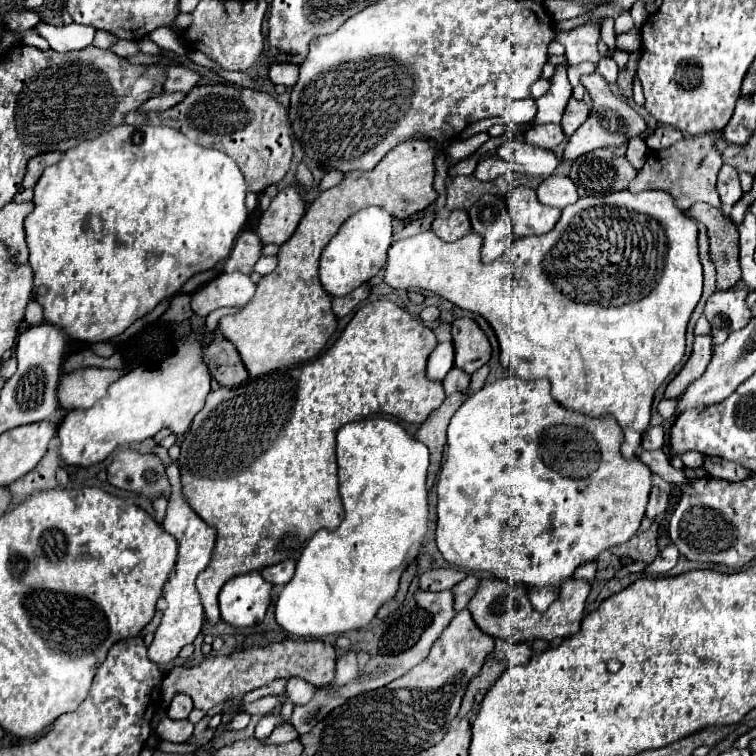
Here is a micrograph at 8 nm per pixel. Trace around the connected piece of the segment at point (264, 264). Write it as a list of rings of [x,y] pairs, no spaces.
[[[261,256],[259,262],[255,264],[255,272],[261,276],[267,276],[277,268],[277,262],[279,262],[277,256]]]

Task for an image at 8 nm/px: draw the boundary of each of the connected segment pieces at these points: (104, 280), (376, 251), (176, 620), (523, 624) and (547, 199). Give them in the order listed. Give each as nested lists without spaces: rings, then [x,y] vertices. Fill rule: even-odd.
[[[121,124],[109,132],[103,132],[95,140],[87,140],[75,148],[69,148],[57,164],[45,168],[43,176],[39,178],[39,184],[35,186],[35,198],[33,198],[35,210],[25,220],[29,266],[33,268],[33,292],[35,292],[35,302],[39,302],[43,306],[45,322],[59,326],[73,340],[91,342],[91,344],[105,342],[113,336],[119,336],[125,328],[129,328],[135,320],[149,314],[165,298],[177,294],[181,290],[181,286],[191,276],[215,268],[221,260],[225,260],[229,256],[233,242],[247,220],[245,194],[247,192],[245,192],[243,174],[227,154],[223,154],[221,150],[205,148],[197,142],[191,142],[179,130],[173,130],[167,126],[139,126],[139,128],[135,128],[135,126]]]
[[[371,206],[355,216],[351,216],[335,234],[335,238],[327,244],[321,256],[321,284],[329,296],[345,296],[347,292],[355,290],[363,282],[371,280],[383,266],[385,266],[385,256],[387,248],[393,242],[393,232],[391,232],[391,214],[385,212],[383,208]]]
[[[177,464],[167,466],[167,478],[171,482],[171,496],[169,496],[169,504],[167,504],[167,514],[163,518],[163,528],[177,538],[179,554],[177,554],[175,570],[169,576],[169,580],[165,584],[165,590],[163,590],[163,598],[167,600],[167,610],[163,614],[163,620],[161,620],[157,632],[155,632],[153,644],[149,646],[149,660],[155,662],[155,664],[169,664],[171,660],[175,660],[179,656],[179,650],[183,646],[191,644],[203,628],[205,612],[203,612],[203,606],[199,602],[199,592],[195,588],[195,578],[203,568],[207,568],[207,564],[211,560],[211,554],[213,554],[213,548],[215,548],[215,536],[217,536],[215,528],[205,524],[191,510],[191,506],[185,502],[185,498],[181,494],[181,478],[179,478]]]
[[[483,578],[479,582],[475,596],[467,604],[467,610],[471,612],[475,624],[491,638],[513,640],[513,642],[531,642],[535,638],[541,638],[541,640],[569,638],[575,632],[579,632],[589,590],[591,590],[589,582],[571,578],[569,582],[563,584],[559,598],[547,608],[547,612],[537,614],[533,606],[529,604],[529,596],[525,588],[513,586],[507,580],[499,580],[499,578]]]
[[[555,174],[545,178],[535,192],[537,192],[537,198],[541,204],[553,206],[559,210],[569,204],[575,204],[579,198],[573,180],[567,176],[555,176]]]

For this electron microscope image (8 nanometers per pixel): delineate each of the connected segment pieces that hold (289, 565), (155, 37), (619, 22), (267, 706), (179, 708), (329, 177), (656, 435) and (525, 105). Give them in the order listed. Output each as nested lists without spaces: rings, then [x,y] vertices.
[[[283,560],[279,564],[273,564],[273,566],[263,568],[261,570],[261,576],[267,582],[275,584],[275,586],[283,586],[283,584],[287,584],[291,580],[293,572],[295,572],[295,560]]]
[[[161,27],[148,35],[149,39],[155,42],[161,49],[169,50],[176,55],[187,54],[188,49],[179,36],[171,28]]]
[[[629,12],[623,14],[623,16],[619,16],[614,22],[614,32],[616,36],[633,30],[633,28],[635,28],[635,22],[633,22],[633,18],[631,18]]]
[[[267,696],[267,698],[261,698],[261,700],[255,700],[255,702],[249,702],[243,706],[243,712],[247,714],[269,714],[277,704],[281,704],[281,700],[277,696]]]
[[[179,694],[179,696],[173,698],[173,702],[171,702],[171,706],[169,706],[169,716],[171,716],[171,718],[187,718],[187,716],[191,714],[191,710],[193,710],[191,698]]]
[[[334,171],[327,173],[320,182],[320,188],[322,191],[326,191],[335,185],[339,184],[343,179],[344,174],[340,171]]]
[[[653,426],[653,428],[647,428],[643,440],[641,440],[641,446],[645,450],[661,450],[665,444],[665,430],[663,426]]]
[[[527,98],[527,100],[517,100],[513,102],[505,114],[503,114],[503,120],[507,124],[529,124],[537,114],[537,106],[535,106],[535,100],[533,98]]]

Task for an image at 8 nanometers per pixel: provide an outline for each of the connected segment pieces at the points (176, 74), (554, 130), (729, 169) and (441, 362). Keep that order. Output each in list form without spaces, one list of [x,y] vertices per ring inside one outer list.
[[[169,66],[167,80],[165,80],[165,92],[191,92],[199,84],[201,76],[185,66]]]
[[[541,124],[541,126],[531,128],[531,130],[525,134],[525,142],[535,144],[535,146],[539,146],[539,148],[553,150],[555,146],[567,142],[567,136],[565,136],[561,124]]]
[[[729,164],[721,166],[719,178],[717,178],[717,192],[719,192],[719,198],[725,208],[729,208],[741,200],[743,190],[739,184],[739,172],[733,166],[729,166]]]
[[[441,342],[429,354],[427,376],[431,380],[443,380],[451,368],[453,368],[453,344],[451,342]]]

